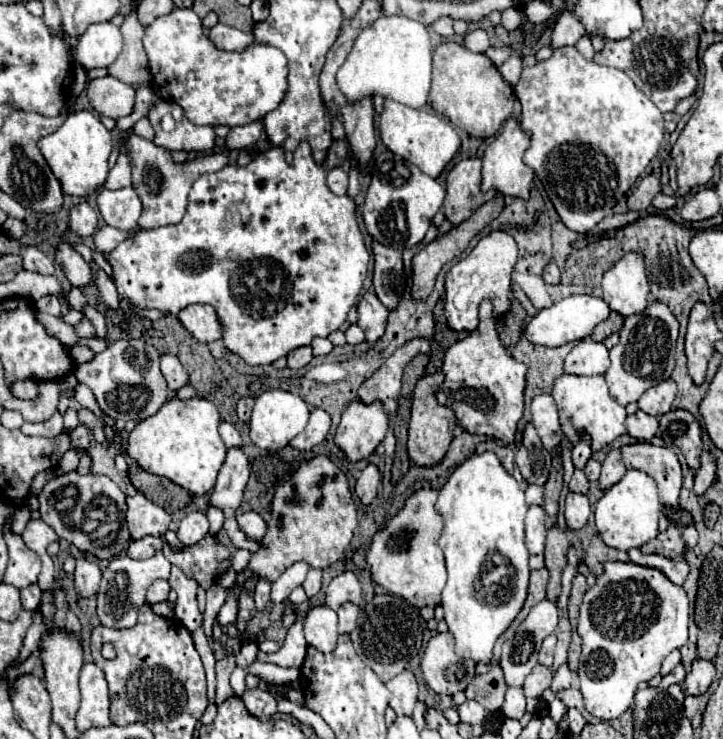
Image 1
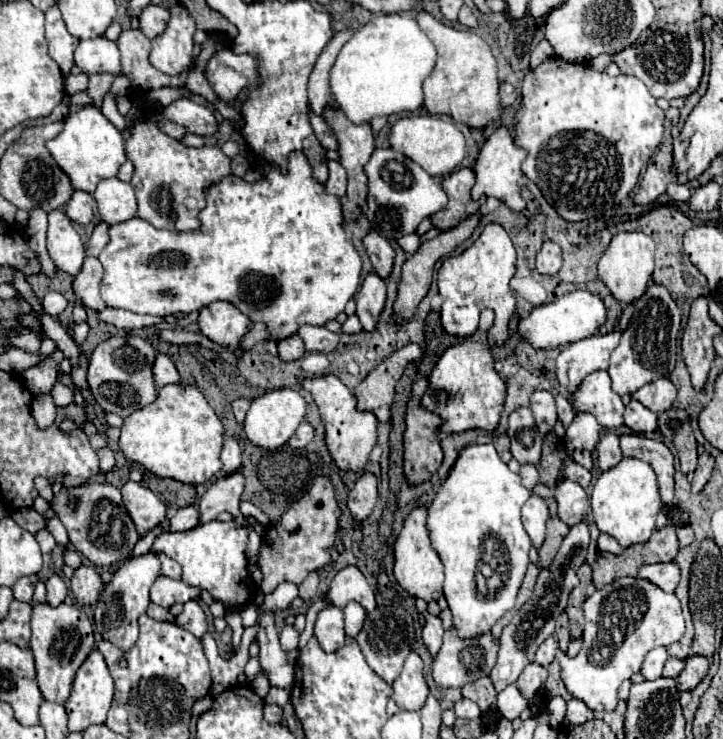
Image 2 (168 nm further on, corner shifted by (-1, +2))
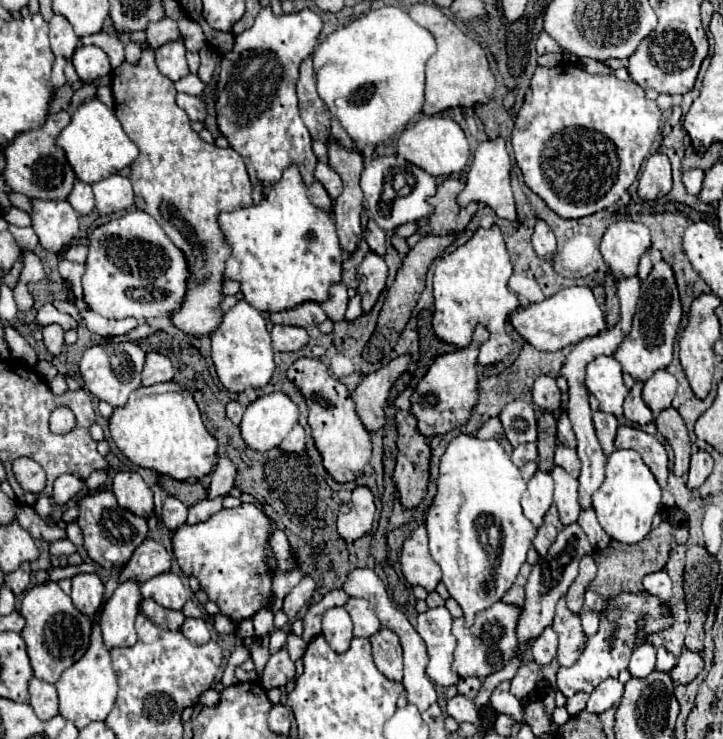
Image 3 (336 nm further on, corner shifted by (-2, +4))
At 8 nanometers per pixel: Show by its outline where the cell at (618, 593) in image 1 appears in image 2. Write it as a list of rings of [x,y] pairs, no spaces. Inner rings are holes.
[[[622,577],[606,589],[598,589],[584,603],[584,645],[576,657],[558,651],[560,677],[574,699],[580,699],[592,711],[612,711],[618,705],[618,687],[622,681],[638,673],[642,657],[658,647],[680,641],[684,635],[684,619],[680,601],[674,593],[662,593],[650,581]]]

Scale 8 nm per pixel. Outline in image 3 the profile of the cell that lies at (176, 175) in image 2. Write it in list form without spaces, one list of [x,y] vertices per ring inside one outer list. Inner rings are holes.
[[[145,49],[143,57],[137,65],[131,65],[123,61],[111,75],[111,89],[115,99],[115,115],[121,121],[123,129],[127,131],[127,137],[139,147],[139,157],[131,165],[131,185],[135,191],[135,205],[139,211],[147,211],[169,235],[169,239],[187,255],[189,261],[189,283],[187,283],[187,297],[179,311],[171,317],[171,321],[191,335],[211,335],[219,323],[223,313],[217,311],[217,303],[223,299],[221,295],[221,273],[225,267],[225,259],[229,257],[229,245],[225,243],[219,225],[217,215],[221,211],[233,211],[245,205],[251,205],[251,181],[243,163],[243,157],[229,149],[215,147],[211,143],[205,143],[193,129],[187,113],[177,107],[175,103],[175,85],[171,79],[167,79],[155,65],[155,53],[153,49]]]

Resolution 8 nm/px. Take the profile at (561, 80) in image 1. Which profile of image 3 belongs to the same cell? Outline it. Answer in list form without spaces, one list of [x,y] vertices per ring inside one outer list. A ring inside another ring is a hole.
[[[563,63],[563,65],[553,67],[553,69],[537,67],[537,71],[535,71],[535,75],[531,79],[529,91],[525,93],[525,103],[521,105],[521,109],[517,113],[517,119],[515,119],[515,129],[513,129],[513,137],[511,137],[515,163],[521,169],[527,187],[531,191],[535,191],[559,217],[563,217],[563,219],[581,219],[581,217],[593,215],[593,213],[597,213],[597,211],[601,211],[605,207],[611,207],[637,181],[639,167],[641,167],[643,159],[649,155],[653,139],[659,133],[659,119],[661,119],[661,109],[657,107],[655,101],[649,101],[645,97],[645,89],[641,89],[635,81],[619,81],[613,75],[589,75],[587,71],[583,71],[575,63]]]

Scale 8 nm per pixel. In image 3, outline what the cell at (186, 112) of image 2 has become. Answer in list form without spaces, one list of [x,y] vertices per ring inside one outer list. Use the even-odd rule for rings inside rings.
[[[179,93],[177,95],[177,105],[189,115],[191,121],[205,121],[205,117],[207,117],[207,107],[205,107],[201,97]]]

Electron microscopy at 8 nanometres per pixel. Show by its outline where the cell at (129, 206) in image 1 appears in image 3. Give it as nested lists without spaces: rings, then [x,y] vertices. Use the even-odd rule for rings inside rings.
[[[119,173],[93,183],[95,207],[101,215],[109,215],[115,211],[127,211],[133,205],[133,187],[127,177]]]

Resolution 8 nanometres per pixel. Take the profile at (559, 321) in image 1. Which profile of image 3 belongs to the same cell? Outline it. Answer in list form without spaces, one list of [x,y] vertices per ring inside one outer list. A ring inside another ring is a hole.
[[[567,287],[541,303],[533,303],[525,309],[511,313],[511,325],[515,331],[539,351],[557,351],[567,345],[575,345],[585,337],[605,333],[605,313],[597,305],[589,287]]]

